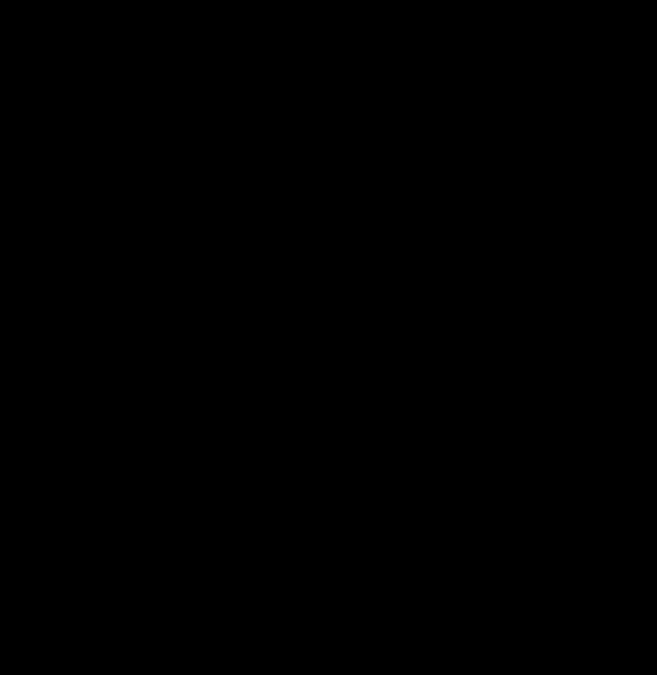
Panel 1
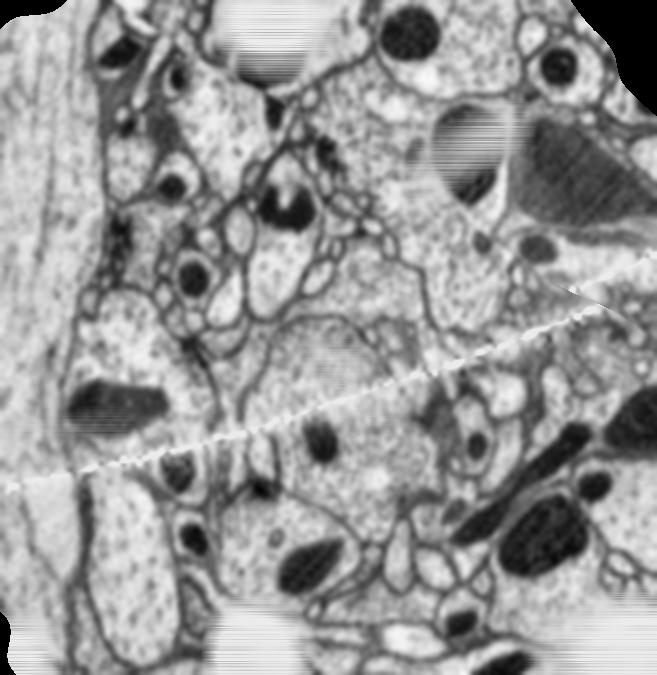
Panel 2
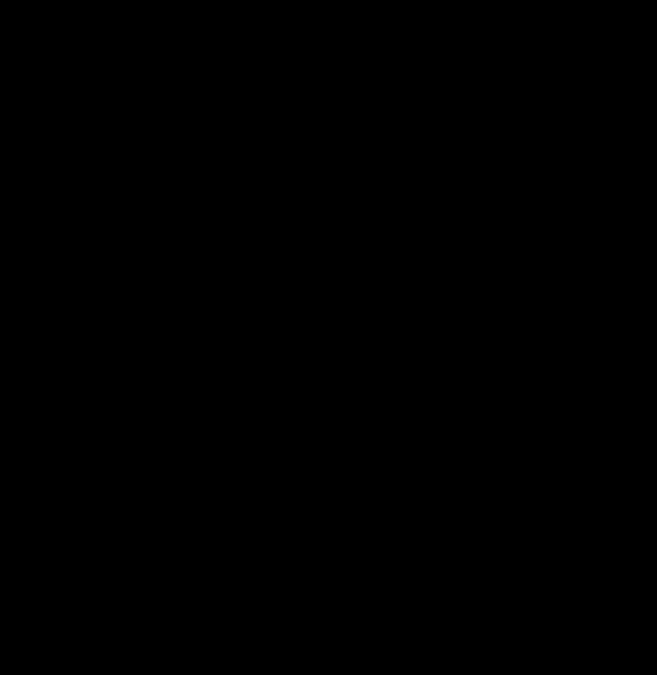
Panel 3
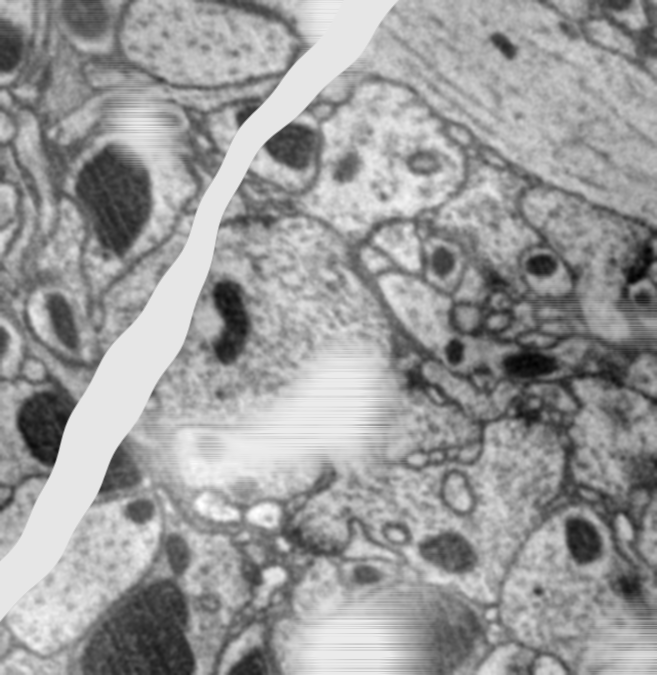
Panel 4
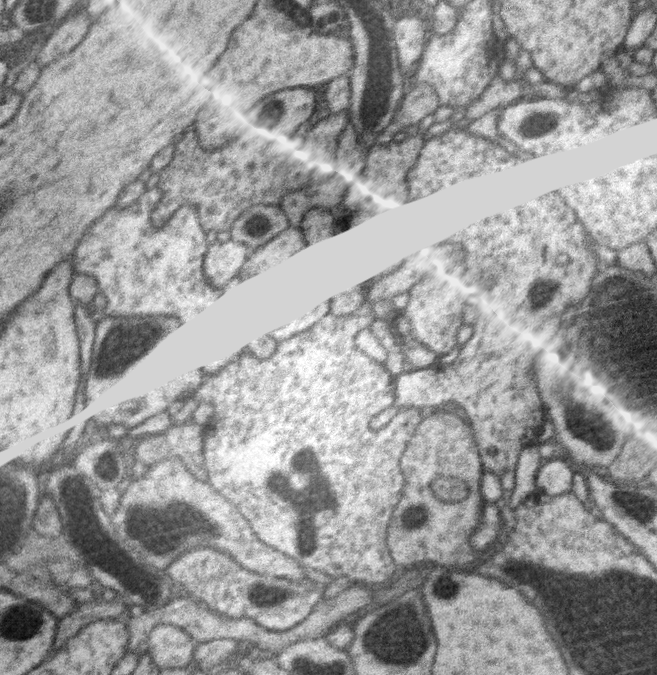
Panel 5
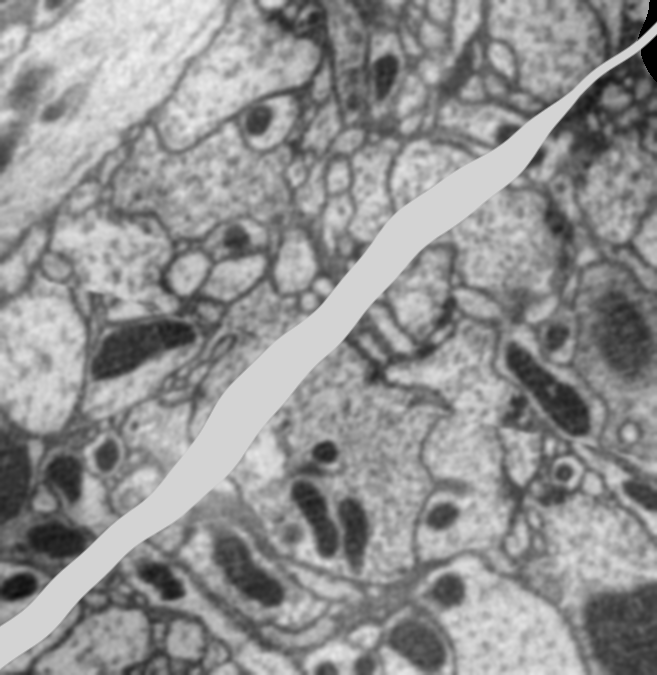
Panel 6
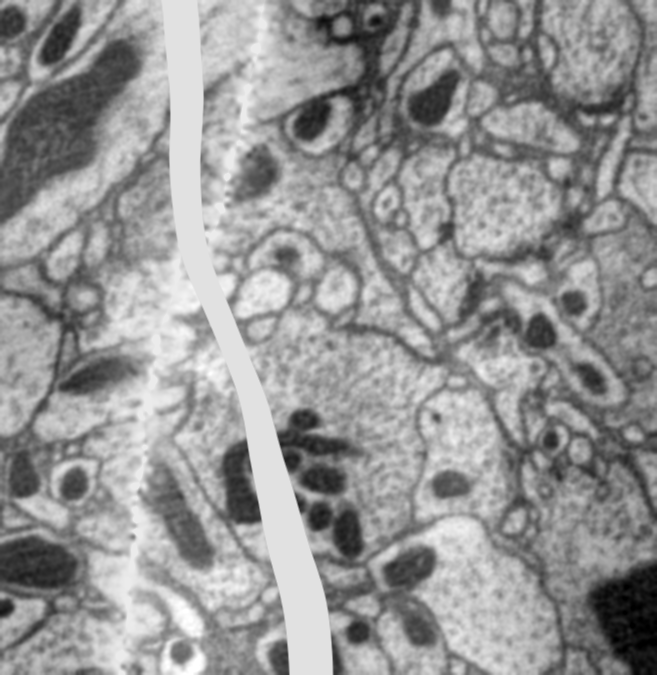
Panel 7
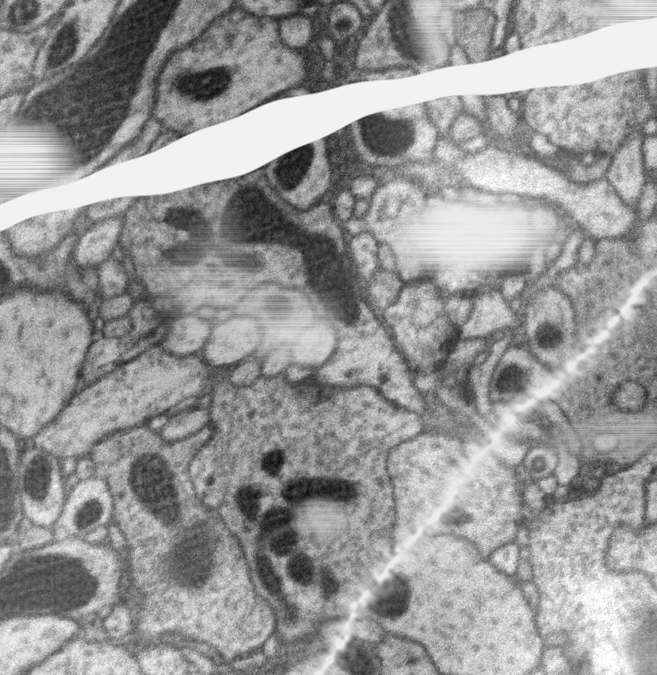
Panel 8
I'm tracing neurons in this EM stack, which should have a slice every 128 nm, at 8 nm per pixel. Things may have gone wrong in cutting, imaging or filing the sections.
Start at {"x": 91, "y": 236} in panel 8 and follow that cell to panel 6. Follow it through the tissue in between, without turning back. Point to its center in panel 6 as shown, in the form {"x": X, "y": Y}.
{"x": 40, "y": 367}

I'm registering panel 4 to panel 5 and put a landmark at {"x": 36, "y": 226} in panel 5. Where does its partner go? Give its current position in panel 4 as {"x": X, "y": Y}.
{"x": 391, "y": 39}

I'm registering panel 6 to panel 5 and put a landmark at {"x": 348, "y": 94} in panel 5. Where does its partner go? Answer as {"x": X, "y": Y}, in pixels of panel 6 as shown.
{"x": 328, "y": 95}

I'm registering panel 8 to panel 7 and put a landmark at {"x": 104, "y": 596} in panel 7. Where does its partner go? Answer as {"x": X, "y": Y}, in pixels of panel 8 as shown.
{"x": 115, "y": 613}

